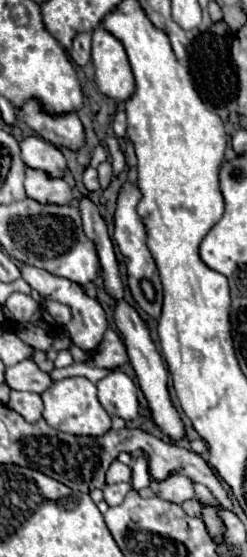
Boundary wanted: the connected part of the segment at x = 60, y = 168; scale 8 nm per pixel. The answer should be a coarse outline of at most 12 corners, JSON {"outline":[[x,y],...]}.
{"outline":[[40,135],[20,141],[22,159],[32,169],[62,177],[66,157]]}

